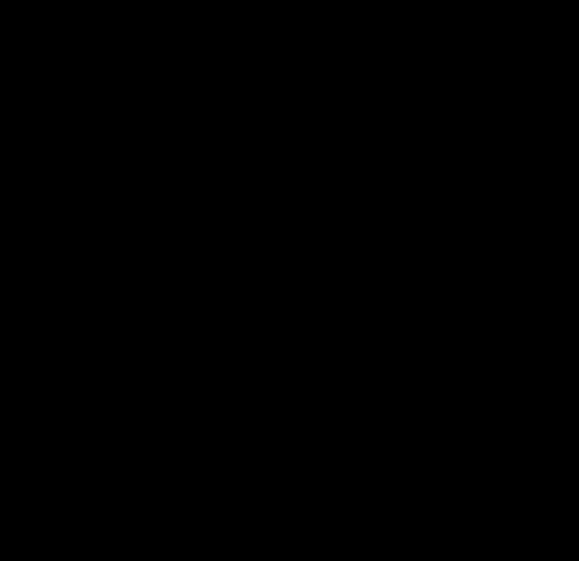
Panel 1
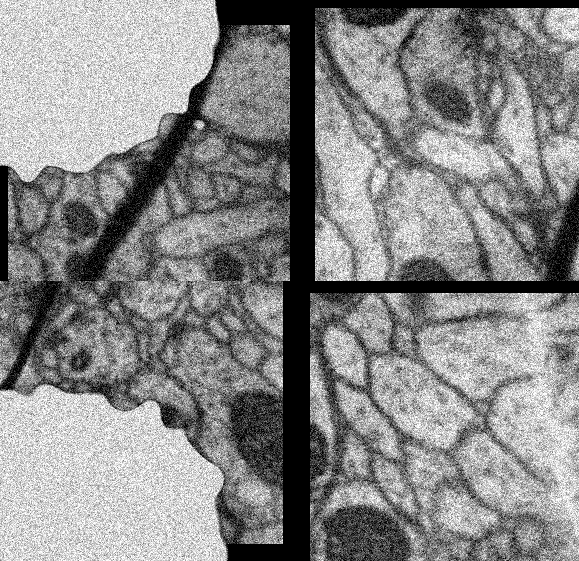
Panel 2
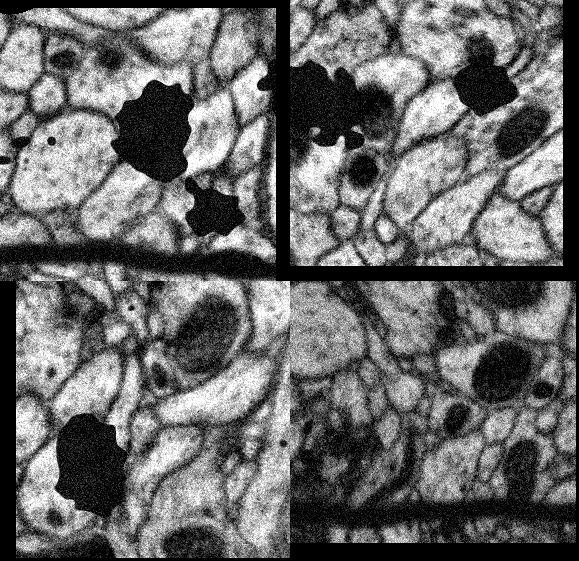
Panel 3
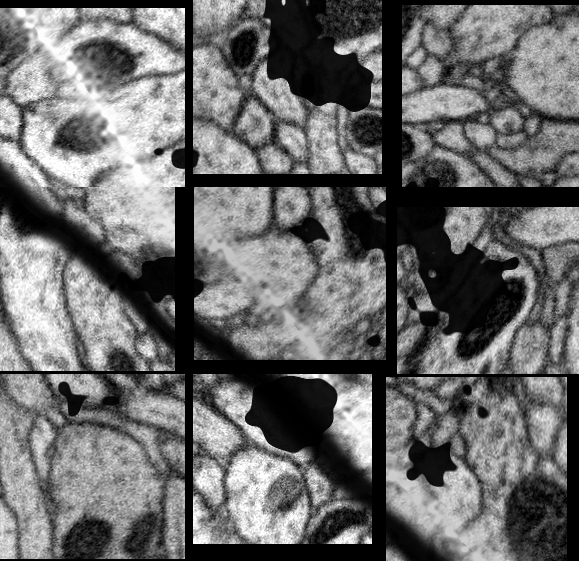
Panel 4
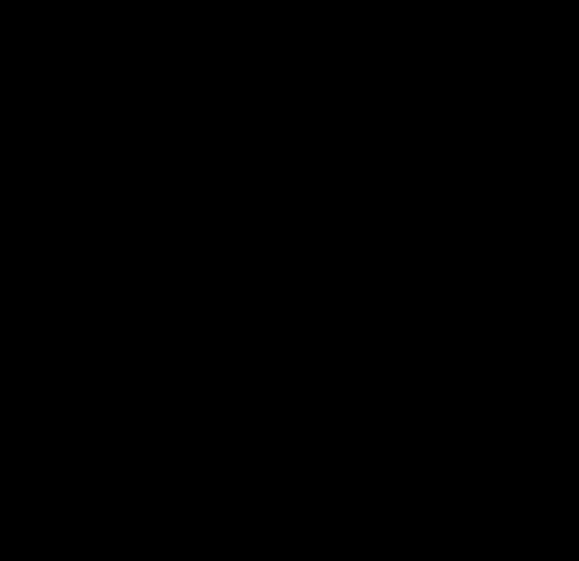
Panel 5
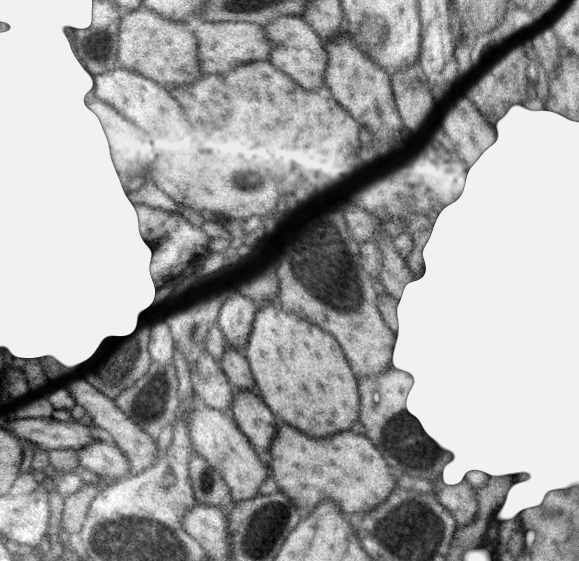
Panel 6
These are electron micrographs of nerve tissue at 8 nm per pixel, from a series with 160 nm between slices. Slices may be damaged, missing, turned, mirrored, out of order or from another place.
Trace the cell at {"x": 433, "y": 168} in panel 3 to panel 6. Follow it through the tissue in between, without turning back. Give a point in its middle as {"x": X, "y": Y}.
{"x": 164, "y": 50}

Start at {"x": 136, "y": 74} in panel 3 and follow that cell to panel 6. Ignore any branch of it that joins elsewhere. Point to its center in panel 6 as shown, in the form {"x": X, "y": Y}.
{"x": 348, "y": 468}

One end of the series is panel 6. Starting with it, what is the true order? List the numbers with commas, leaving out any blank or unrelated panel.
6, 4, 2, 3

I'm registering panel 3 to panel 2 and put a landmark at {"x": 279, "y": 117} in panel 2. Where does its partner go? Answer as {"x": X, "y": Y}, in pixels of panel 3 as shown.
{"x": 290, "y": 355}

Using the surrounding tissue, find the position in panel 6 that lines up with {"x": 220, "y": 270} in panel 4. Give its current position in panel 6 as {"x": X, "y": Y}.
{"x": 297, "y": 255}

